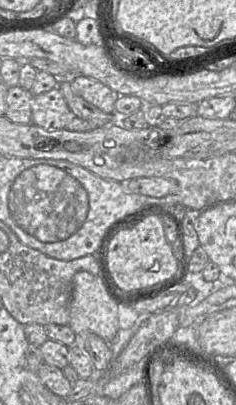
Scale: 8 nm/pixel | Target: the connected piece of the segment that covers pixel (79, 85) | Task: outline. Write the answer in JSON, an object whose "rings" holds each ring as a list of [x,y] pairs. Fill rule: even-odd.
{"rings":[[[76,75],[71,80],[71,87],[75,94],[82,97],[87,102],[93,104],[103,112],[107,114],[114,114],[114,106],[115,102],[119,96],[128,96],[128,95],[118,95],[114,90],[112,90],[107,85],[103,84],[102,82],[83,76],[83,75]]]}

